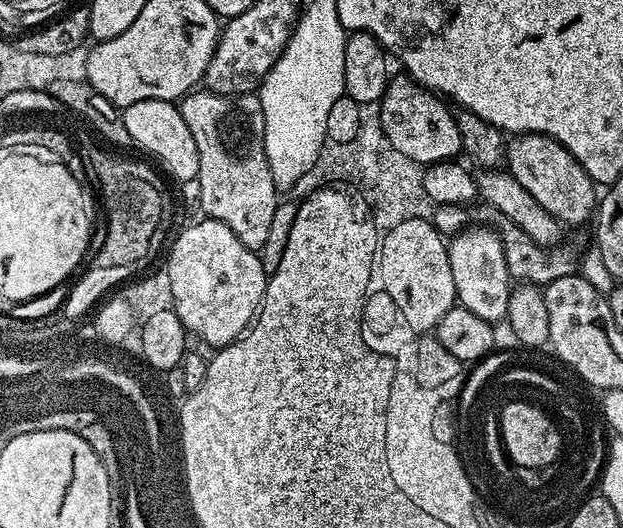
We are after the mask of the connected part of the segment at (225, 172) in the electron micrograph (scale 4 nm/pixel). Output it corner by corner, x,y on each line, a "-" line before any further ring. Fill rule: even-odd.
196,89
178,100
177,106
181,117
185,117
185,125
189,125
189,133
193,133
193,141
197,141
197,188
202,214
206,218
221,221
221,225
229,225
229,229
237,233
237,241
241,241
241,245
258,252
265,245
265,237
269,237
269,225
273,225
275,220
274,209
281,202
280,196
275,196
277,188
265,157
265,113
261,113
258,94
224,95
217,91

